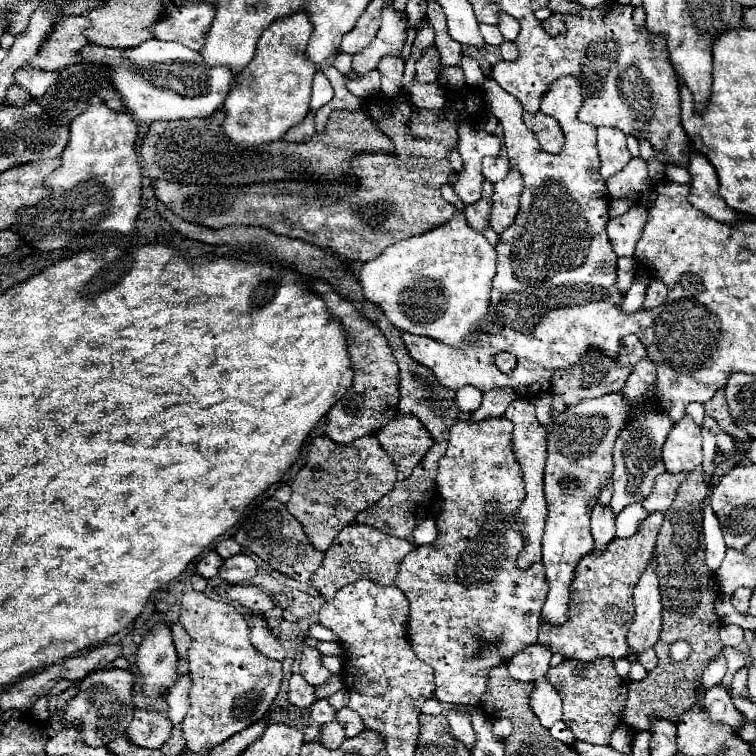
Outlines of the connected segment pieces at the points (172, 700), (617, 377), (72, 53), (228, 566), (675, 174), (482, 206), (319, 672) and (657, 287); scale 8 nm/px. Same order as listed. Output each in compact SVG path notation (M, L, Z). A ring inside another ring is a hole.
M182 675L180 679L176 679L176 683L172 687L168 687L166 691L166 703L168 703L168 719L172 721L172 725L178 725L186 711L190 709L190 701L186 699L186 687L190 687L190 681L186 679L186 675Z
M590 347L586 351L586 355L580 357L580 363L576 363L574 367L568 369L558 369L552 375L552 391L558 393L566 405L574 405L580 403L584 399L592 399L592 397L602 397L608 393L616 393L624 387L628 375L632 373L632 365L622 367L618 361L614 361L612 357L608 357L600 347Z
M86 15L62 19L62 23L58 23L58 31L50 35L46 45L42 45L42 51L38 51L38 55L28 65L46 71L60 71L78 63L78 53L90 45L88 37L84 35L88 27L90 19L86 19Z
M238 553L224 561L218 575L232 585L242 585L242 583L248 583L256 575L256 563L252 561L252 557Z
M666 167L666 177L672 183L680 183L680 185L690 185L690 173L686 169L678 169L678 167Z
M484 181L482 197L480 197L476 203L464 207L464 215L466 215L468 223L472 223L472 227L474 227L476 231L484 231L484 227L488 225L488 219L490 219L490 199L492 199L492 191L494 191L494 185Z
M304 645L302 649L302 657L300 657L300 667L298 673L314 687L322 685L328 681L328 677L332 675L324 665L322 665L322 653L316 647Z
M652 279L650 285L648 285L648 291L646 291L646 299L644 299L644 309L652 309L652 307L658 307L664 303L666 299L666 285L660 281L660 279Z

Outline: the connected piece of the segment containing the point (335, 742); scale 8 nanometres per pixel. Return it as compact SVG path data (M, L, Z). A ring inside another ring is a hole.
M334 721L334 723L326 723L326 725L322 725L320 741L324 743L324 747L338 749L340 743L344 741L344 731L342 731L342 727L340 727L336 721Z

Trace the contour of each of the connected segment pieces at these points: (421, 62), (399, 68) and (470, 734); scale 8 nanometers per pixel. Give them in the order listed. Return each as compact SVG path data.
M432 45L432 47L428 47L428 49L424 51L422 59L418 59L418 63L416 63L416 79L418 79L420 83L438 81L440 69L442 69L440 53L438 53L436 45Z
M386 55L378 63L378 71L382 75L380 91L384 95L396 95L402 91L402 73L404 73L404 57Z
M450 711L450 713L448 713L448 721L450 721L450 731L452 731L452 735L454 735L458 741L462 741L468 751L472 751L472 747L474 747L474 743L476 743L476 735L474 735L474 729L470 727L470 715Z

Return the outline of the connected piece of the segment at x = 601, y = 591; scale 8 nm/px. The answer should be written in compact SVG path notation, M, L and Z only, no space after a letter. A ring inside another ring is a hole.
M652 513L630 539L612 539L610 547L602 553L592 551L586 555L576 571L570 587L570 619L562 627L540 625L538 641L550 645L554 653L562 653L566 659L594 661L598 657L626 657L626 633L634 621L632 591L644 573L650 557L654 555L656 535L662 527L662 513Z

